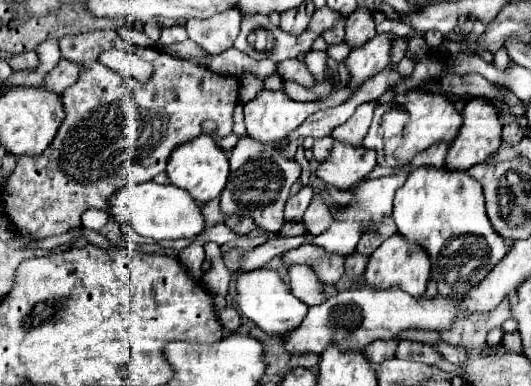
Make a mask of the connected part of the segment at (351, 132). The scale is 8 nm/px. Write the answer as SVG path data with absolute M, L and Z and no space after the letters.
M364 102L364 104L360 104L356 108L354 116L348 122L344 122L342 126L332 130L332 136L336 140L360 146L364 136L366 136L366 132L368 132L368 126L370 126L370 120L372 120L372 114L374 114L376 106L378 106L378 102Z

